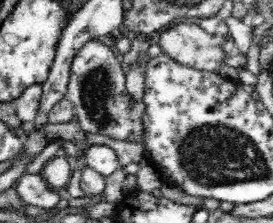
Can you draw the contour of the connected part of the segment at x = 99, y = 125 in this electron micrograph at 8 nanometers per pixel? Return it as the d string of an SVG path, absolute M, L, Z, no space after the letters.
M100 40L84 43L70 65L70 79L65 97L74 104L77 121L81 129L88 131L90 136L102 133L115 140L130 139L142 143L144 102L134 102L126 92L126 76L119 62L118 54Z

